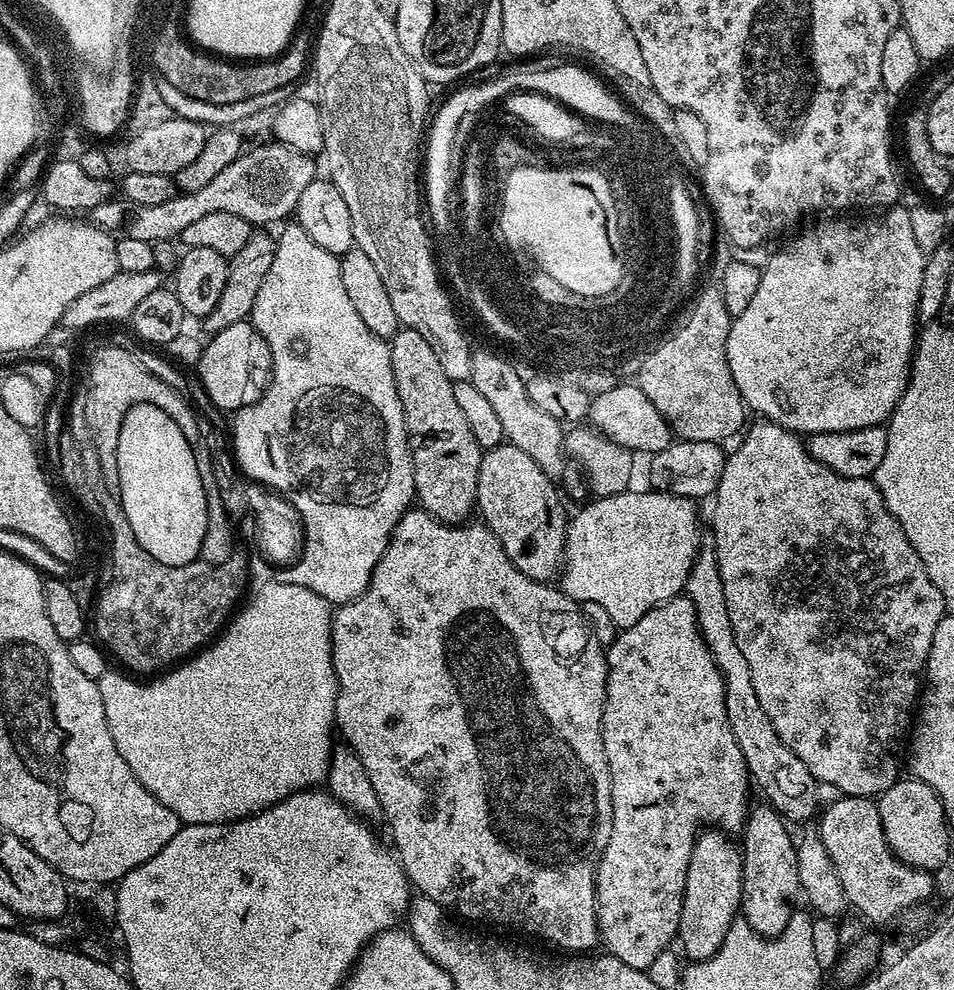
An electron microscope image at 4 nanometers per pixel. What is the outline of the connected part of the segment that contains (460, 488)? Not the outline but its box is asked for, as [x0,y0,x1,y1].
[388,326,482,526]

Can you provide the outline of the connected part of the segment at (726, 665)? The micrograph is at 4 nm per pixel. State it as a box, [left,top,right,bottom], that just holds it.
[684,547,818,821]

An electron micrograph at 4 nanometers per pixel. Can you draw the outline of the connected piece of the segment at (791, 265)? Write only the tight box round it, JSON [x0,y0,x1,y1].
[726,206,926,434]

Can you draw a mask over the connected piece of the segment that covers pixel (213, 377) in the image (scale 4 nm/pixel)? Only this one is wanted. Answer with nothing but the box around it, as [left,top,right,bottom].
[198,319,272,410]

